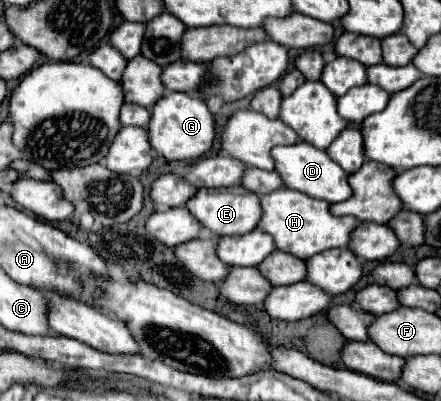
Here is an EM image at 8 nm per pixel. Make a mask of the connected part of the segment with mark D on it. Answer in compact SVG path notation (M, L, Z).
M298 142L292 146L276 146L272 150L272 156L276 160L276 172L282 176L284 184L292 190L304 192L312 198L322 198L328 200L330 204L336 202L344 202L352 196L352 188L348 184L348 172L340 168L340 164L336 164L326 150L320 150L308 142Z

